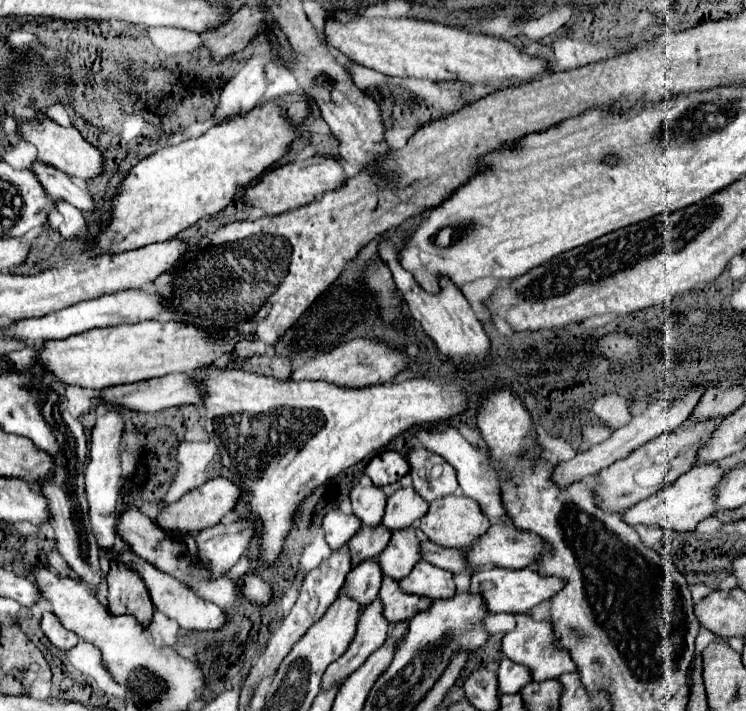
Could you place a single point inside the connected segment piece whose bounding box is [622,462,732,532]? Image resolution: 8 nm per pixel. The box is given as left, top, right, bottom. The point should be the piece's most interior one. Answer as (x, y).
(692, 497)

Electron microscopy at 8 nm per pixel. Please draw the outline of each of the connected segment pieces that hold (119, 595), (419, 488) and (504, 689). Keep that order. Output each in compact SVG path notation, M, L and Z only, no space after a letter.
M110 564L108 572L108 612L132 614L140 626L150 626L154 604L136 572L122 564Z
M414 446L406 452L406 460L410 464L408 474L412 476L414 488L426 502L448 496L458 488L456 472L442 456L422 446Z
M502 658L500 668L498 668L498 690L500 690L500 694L516 694L530 680L532 678L524 666L514 664L508 658Z

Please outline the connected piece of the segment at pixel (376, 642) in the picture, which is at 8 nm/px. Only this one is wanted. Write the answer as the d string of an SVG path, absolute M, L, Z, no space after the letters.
M374 600L362 612L356 626L356 636L352 638L346 652L326 668L322 676L322 690L326 692L330 688L342 686L344 680L352 672L356 672L356 668L360 668L360 664L364 664L364 660L368 660L368 656L376 652L376 648L380 648L386 642L386 634L388 624L380 620L380 600Z

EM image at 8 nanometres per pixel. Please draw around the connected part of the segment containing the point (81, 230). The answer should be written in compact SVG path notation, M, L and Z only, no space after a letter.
M54 200L56 210L62 214L64 222L60 224L60 234L66 240L76 240L76 238L88 238L88 226L86 220L82 216L82 212L78 208L74 208L72 204L68 204L66 200Z

